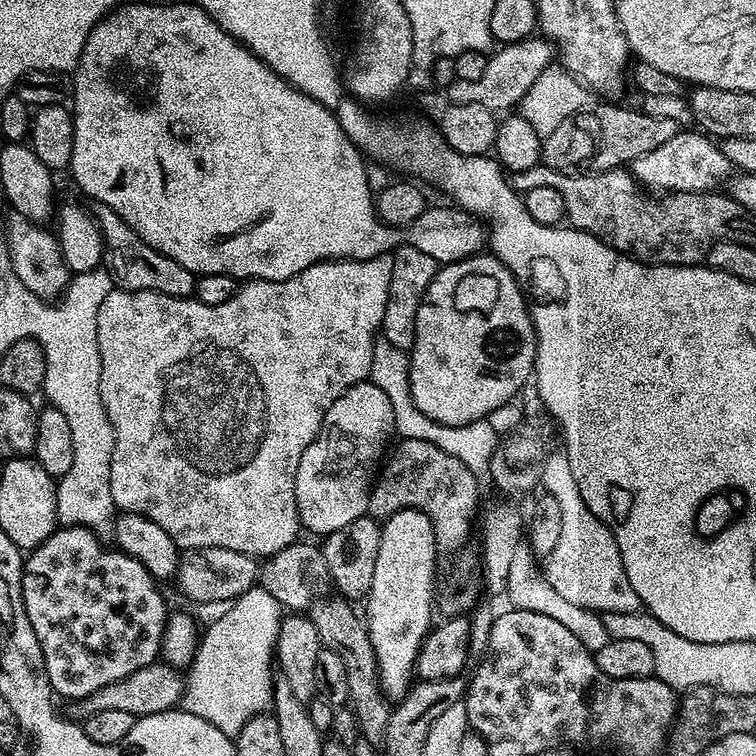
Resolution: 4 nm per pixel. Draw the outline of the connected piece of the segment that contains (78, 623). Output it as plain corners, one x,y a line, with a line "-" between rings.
60,526
56,531
51,532
39,546
27,553
24,561
24,577
22,578
22,598
26,606
26,614
30,618
30,626
34,626
34,634
42,646
44,665
48,675
48,683
57,697
65,696
69,702
85,700
94,690
100,690
102,686
110,686
110,682
118,682
134,670
142,670
146,666
157,663
161,655
160,643
164,637
164,625
170,615
169,609
164,609
164,596
156,589
157,581
134,558
130,558
125,552
115,547
103,548
101,537
90,531
88,528
77,528
75,526

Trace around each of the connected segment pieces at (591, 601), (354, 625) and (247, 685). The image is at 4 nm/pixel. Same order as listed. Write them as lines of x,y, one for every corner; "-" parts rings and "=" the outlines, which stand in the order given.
549,451
540,471
540,484
543,491
552,496
562,510
562,534
558,534
554,550
546,557
545,564
548,565
542,568
550,586
554,586
554,590
558,590
562,598
574,602
574,606
582,606
592,612
640,612
640,599
638,594
634,594
634,586
630,586
630,578
626,578
622,554
618,554
612,531
582,502
578,484
570,474
570,462
563,451
=
336,598
333,604
320,604
316,602
311,605
310,619
318,630
318,638
323,647
334,650
342,663
346,665
346,679
350,685
348,691
348,704
356,711
360,719
359,735
364,737
373,746
384,743
384,731
388,725
390,715
390,701
380,689
380,675
376,665
374,648
368,637
367,627
356,617
356,612
351,603
343,598
=
259,586
241,594
224,610
199,637
196,657
186,672
182,708
234,738
250,718
271,709
276,639
286,612
274,594

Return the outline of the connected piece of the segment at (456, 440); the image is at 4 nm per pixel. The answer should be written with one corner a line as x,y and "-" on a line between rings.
377,342
372,346
372,361
368,371
370,383
378,390
382,390
382,394
386,394
386,398
390,400
390,410
394,412
395,435
406,440
421,440
433,444
438,450
442,450
456,458
458,462
462,462
471,472
487,473
490,458
498,443
498,435
496,436
495,430
488,425
489,421
482,419
475,420
473,424
466,426
446,426
422,415
414,406
408,389
409,359
409,353
405,349
391,348
383,342

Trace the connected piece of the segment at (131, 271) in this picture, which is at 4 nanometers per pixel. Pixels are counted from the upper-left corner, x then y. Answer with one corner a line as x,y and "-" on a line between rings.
104,214
104,217
98,220
98,228
104,238
106,271
112,277
117,289
126,292
160,292
164,296
179,298
193,295
193,273
145,244
119,216

